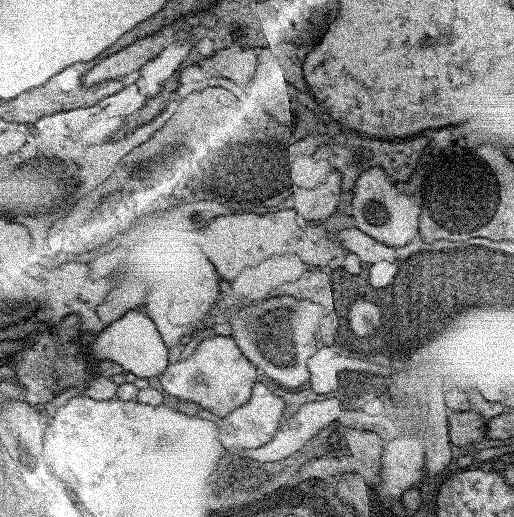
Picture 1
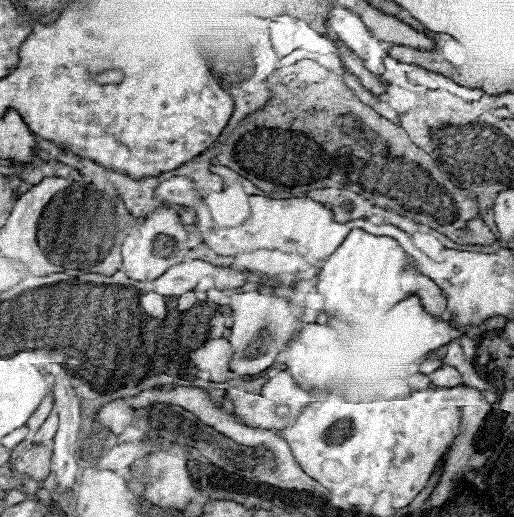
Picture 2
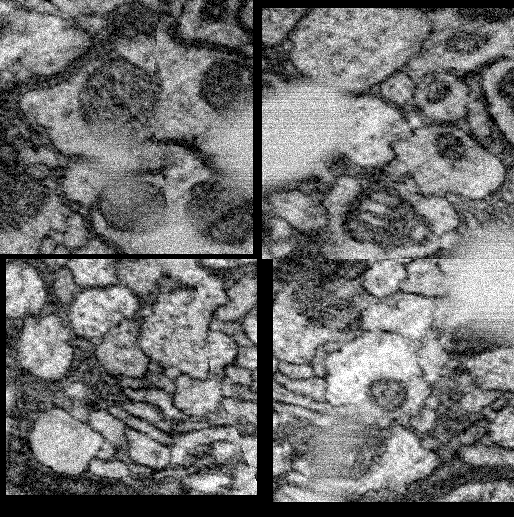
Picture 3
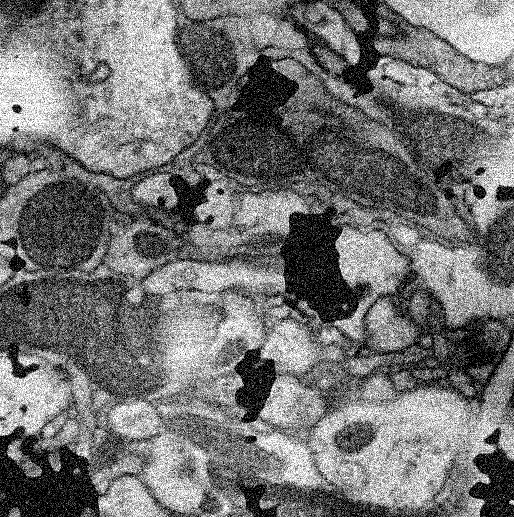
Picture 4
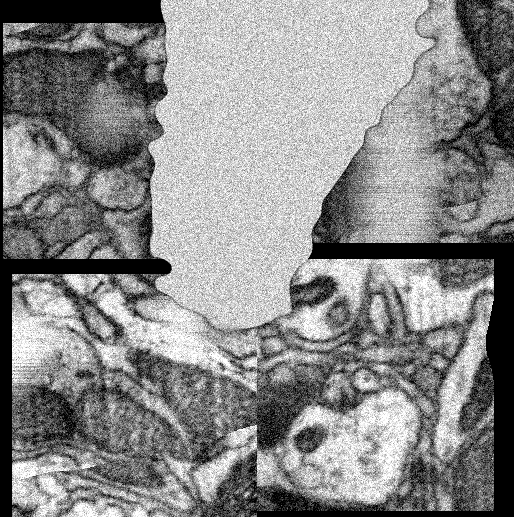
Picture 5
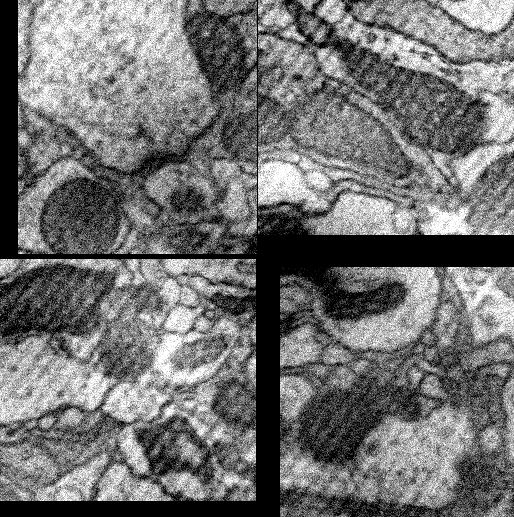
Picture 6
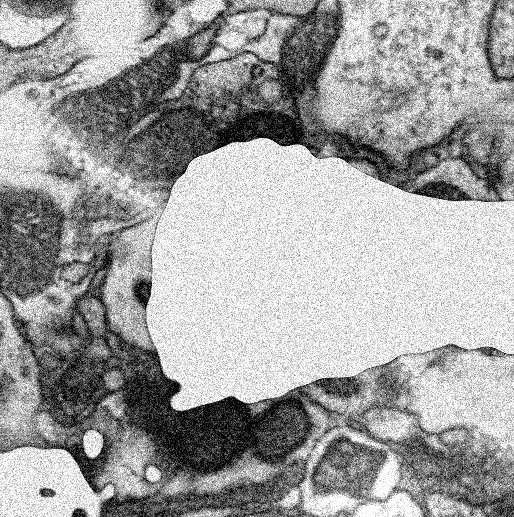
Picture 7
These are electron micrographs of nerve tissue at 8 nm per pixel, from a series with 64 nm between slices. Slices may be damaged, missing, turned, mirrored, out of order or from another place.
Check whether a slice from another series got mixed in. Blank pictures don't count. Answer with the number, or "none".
3

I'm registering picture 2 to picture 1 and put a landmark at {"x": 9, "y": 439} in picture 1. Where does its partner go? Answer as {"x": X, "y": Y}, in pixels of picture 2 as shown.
{"x": 500, "y": 422}

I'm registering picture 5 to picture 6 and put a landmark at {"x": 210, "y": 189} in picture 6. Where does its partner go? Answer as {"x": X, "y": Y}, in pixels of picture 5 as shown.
{"x": 479, "y": 172}

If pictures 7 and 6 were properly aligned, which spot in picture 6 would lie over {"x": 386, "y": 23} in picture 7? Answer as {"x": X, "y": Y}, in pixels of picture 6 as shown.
{"x": 135, "y": 24}

